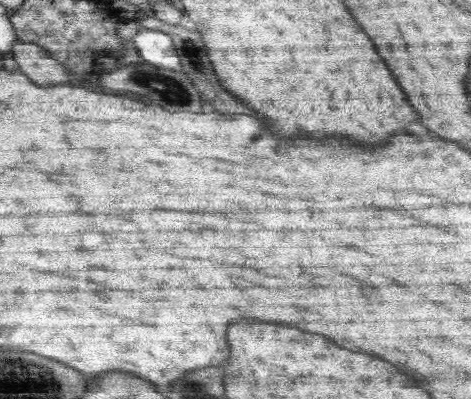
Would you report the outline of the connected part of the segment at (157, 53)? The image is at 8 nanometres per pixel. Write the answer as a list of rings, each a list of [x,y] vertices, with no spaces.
[[[141,28],[136,32],[133,41],[146,63],[169,68],[176,72],[183,70],[176,45],[173,38],[166,34],[166,30]]]

